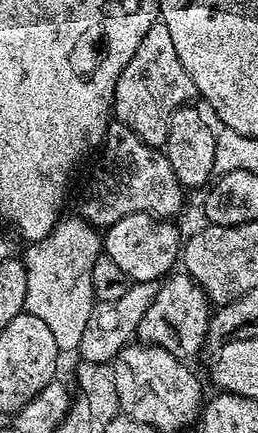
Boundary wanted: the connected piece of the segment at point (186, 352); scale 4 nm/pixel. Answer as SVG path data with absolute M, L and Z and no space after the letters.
M173 273L159 283L154 300L136 328L135 337L141 343L164 348L176 358L188 360L208 338L210 303L204 289L193 278L187 273L179 273Z

